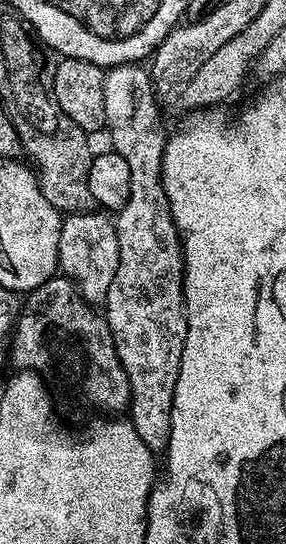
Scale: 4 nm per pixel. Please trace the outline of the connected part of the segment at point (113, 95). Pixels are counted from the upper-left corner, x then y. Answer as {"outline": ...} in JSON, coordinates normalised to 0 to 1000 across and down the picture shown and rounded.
{"outline":[[[423,118],[409,123],[385,125],[364,145],[364,208],[371,239],[381,241],[388,256],[385,268],[392,276],[409,278],[430,289],[430,296],[444,296],[448,307],[458,311],[458,362],[444,369],[444,377],[430,377],[430,384],[406,390],[402,408],[409,412],[409,434],[416,436],[416,494],[402,494],[402,517],[388,517],[388,531],[374,531],[374,546],[360,559],[360,577],[367,588],[381,594],[381,603],[395,614],[395,625],[409,636],[416,649],[416,664],[430,671],[430,678],[444,686],[444,700],[451,702],[451,744],[444,750],[448,768],[458,772],[469,789],[486,796],[497,811],[531,825],[542,833],[573,831],[591,820],[591,798],[598,796],[598,752],[605,750],[605,732],[612,730],[612,700],[626,700],[626,671],[633,669],[633,651],[640,649],[640,634],[654,619],[654,583],[647,581],[647,533],[640,531],[640,509],[647,507],[647,480],[633,472],[633,434],[619,428],[619,415],[605,404],[605,393],[591,382],[584,369],[584,355],[570,347],[570,333],[563,331],[563,298],[570,296],[570,281],[577,279],[580,246],[563,244],[549,233],[549,226],[535,219],[517,219],[521,206],[542,197],[549,186],[545,173],[535,164],[531,140],[524,132],[490,118]]]}

